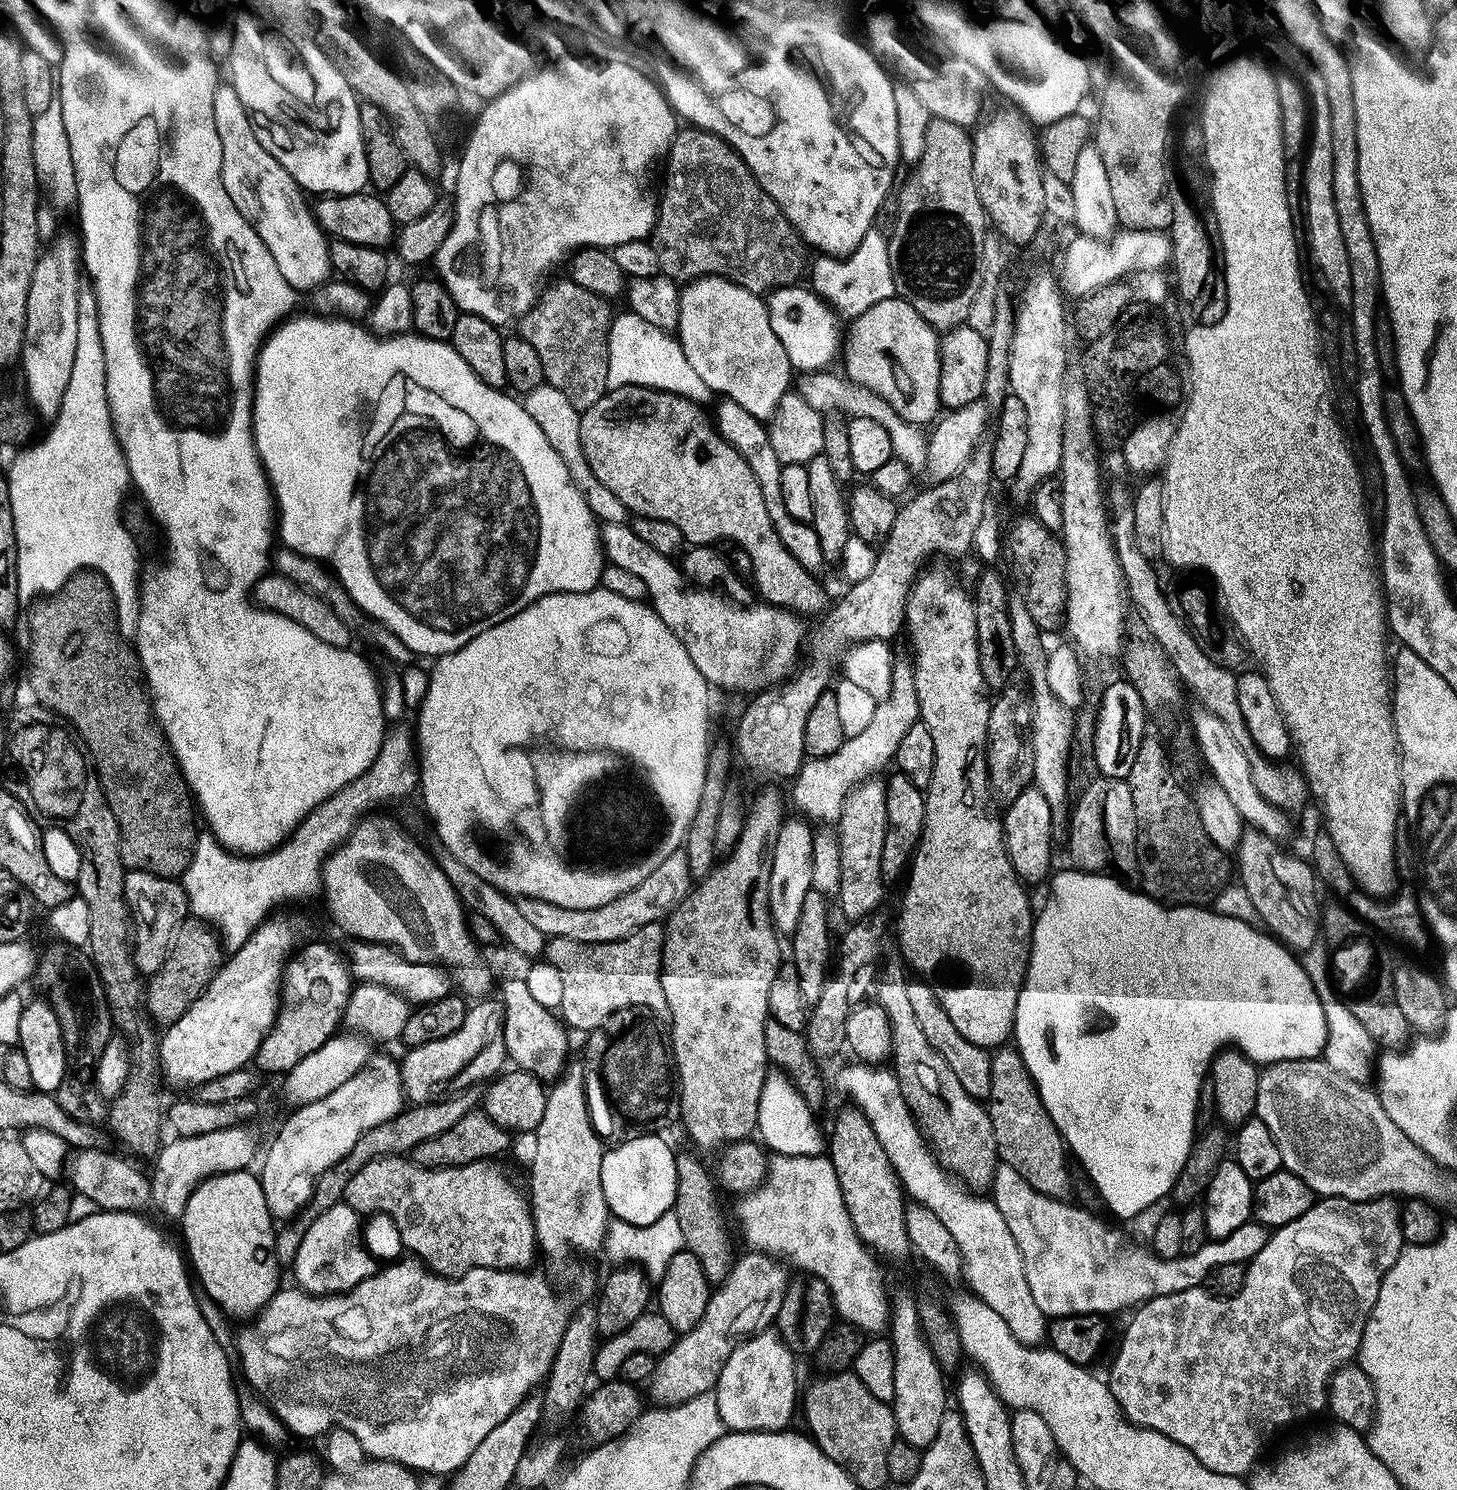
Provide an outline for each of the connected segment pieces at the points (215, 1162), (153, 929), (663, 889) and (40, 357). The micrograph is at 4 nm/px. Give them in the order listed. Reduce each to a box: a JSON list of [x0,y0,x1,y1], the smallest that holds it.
[[150,1126,256,1210],[124,870,189,973],[515,851,692,943],[22,230,82,418]]

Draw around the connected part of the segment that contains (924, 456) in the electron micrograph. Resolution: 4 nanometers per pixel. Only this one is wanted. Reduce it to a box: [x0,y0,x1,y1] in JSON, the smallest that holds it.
[796,370,928,471]

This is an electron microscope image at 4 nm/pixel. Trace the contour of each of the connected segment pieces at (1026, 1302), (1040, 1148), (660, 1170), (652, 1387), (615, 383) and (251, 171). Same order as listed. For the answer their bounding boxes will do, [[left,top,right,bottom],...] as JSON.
[[836,1062,1049,1346],[986,1046,1072,1200],[602,1134,677,1225],[646,1250,789,1408],[608,310,710,402],[214,82,331,292]]

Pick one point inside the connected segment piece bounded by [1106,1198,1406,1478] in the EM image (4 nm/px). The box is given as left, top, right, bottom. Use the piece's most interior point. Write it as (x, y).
(1220, 1376)

